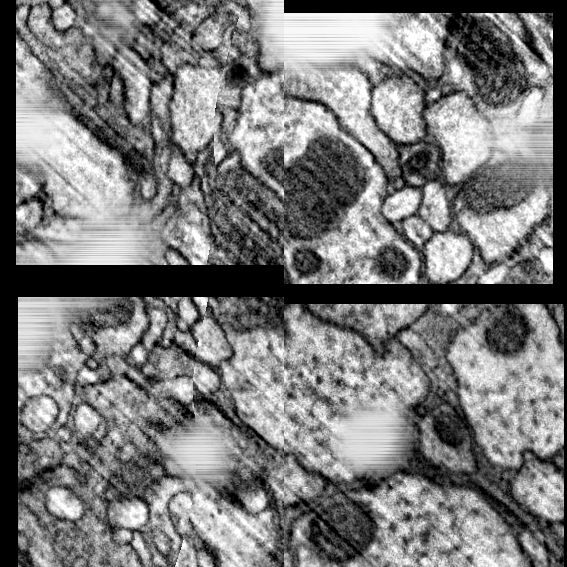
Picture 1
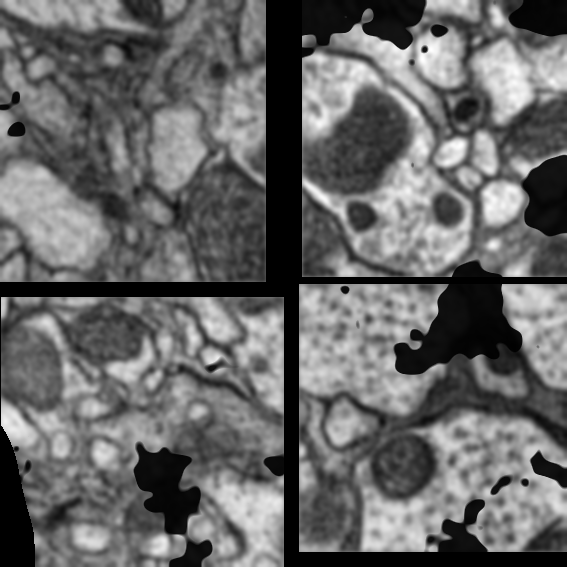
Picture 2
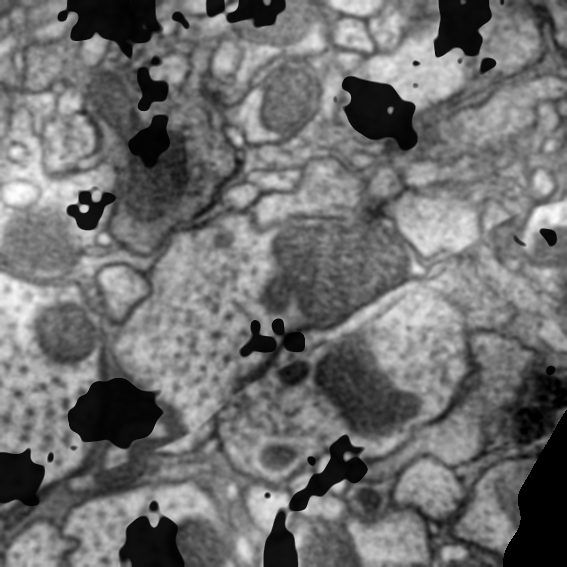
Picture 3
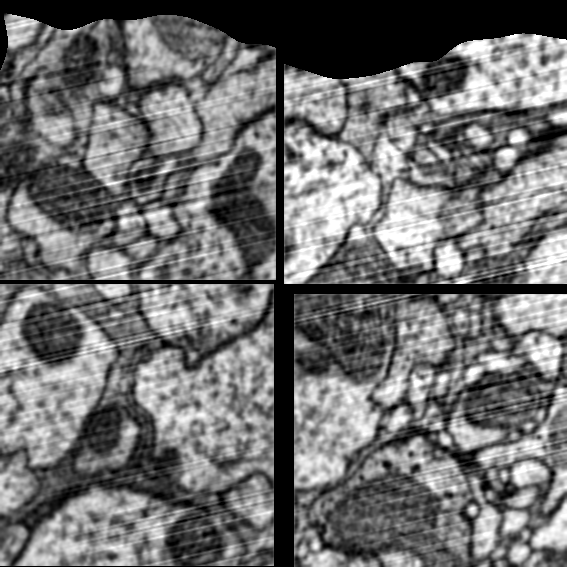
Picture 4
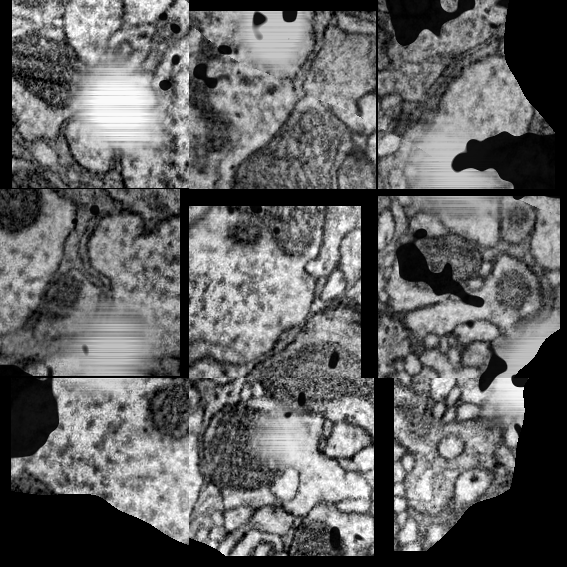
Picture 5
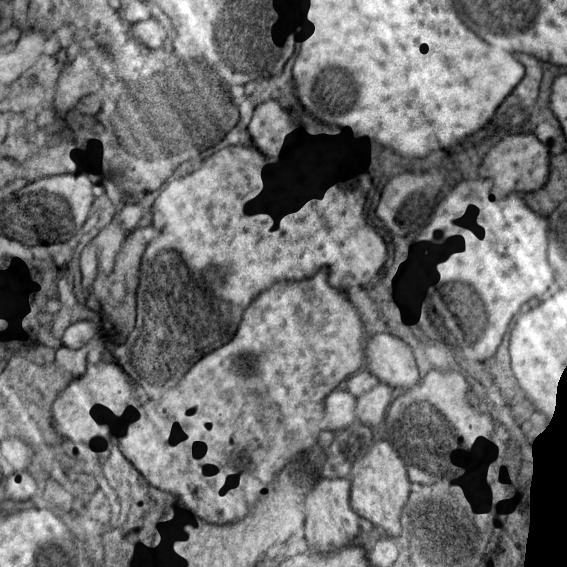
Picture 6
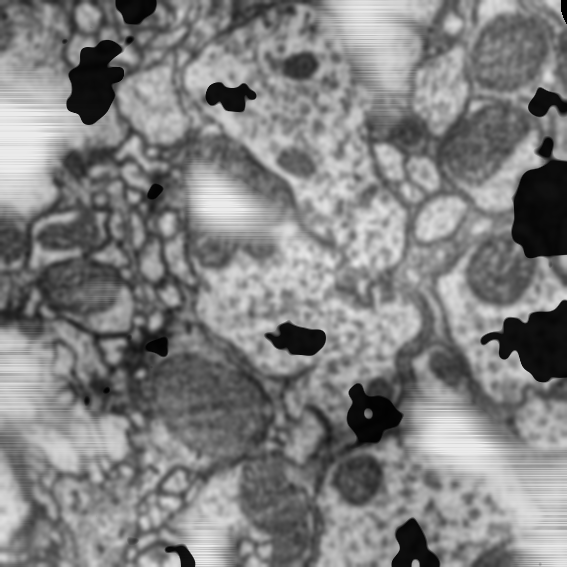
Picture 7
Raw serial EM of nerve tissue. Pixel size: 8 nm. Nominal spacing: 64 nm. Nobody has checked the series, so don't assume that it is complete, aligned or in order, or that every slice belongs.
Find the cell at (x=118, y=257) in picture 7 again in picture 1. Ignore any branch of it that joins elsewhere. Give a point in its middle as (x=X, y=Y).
(x=60, y=228)

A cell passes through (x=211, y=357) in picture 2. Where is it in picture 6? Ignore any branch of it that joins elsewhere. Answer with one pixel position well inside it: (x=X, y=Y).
(x=131, y=213)

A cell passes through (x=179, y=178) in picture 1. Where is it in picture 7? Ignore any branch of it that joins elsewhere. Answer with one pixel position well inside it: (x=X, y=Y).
(x=134, y=177)

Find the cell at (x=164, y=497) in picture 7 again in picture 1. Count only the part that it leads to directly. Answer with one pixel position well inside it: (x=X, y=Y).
(x=129, y=513)

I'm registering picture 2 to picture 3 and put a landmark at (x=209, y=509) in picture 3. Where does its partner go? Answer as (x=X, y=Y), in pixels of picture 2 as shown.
(x=515, y=263)

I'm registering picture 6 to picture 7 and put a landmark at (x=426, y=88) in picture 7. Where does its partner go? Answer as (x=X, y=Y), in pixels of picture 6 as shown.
(x=365, y=488)

